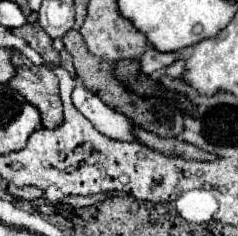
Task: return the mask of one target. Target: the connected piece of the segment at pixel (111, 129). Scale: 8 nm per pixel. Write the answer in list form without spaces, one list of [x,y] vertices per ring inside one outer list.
[[[76,83],[72,91],[74,107],[106,137],[118,141],[132,141],[132,121],[118,111],[112,111],[98,95],[88,91],[82,83]]]

